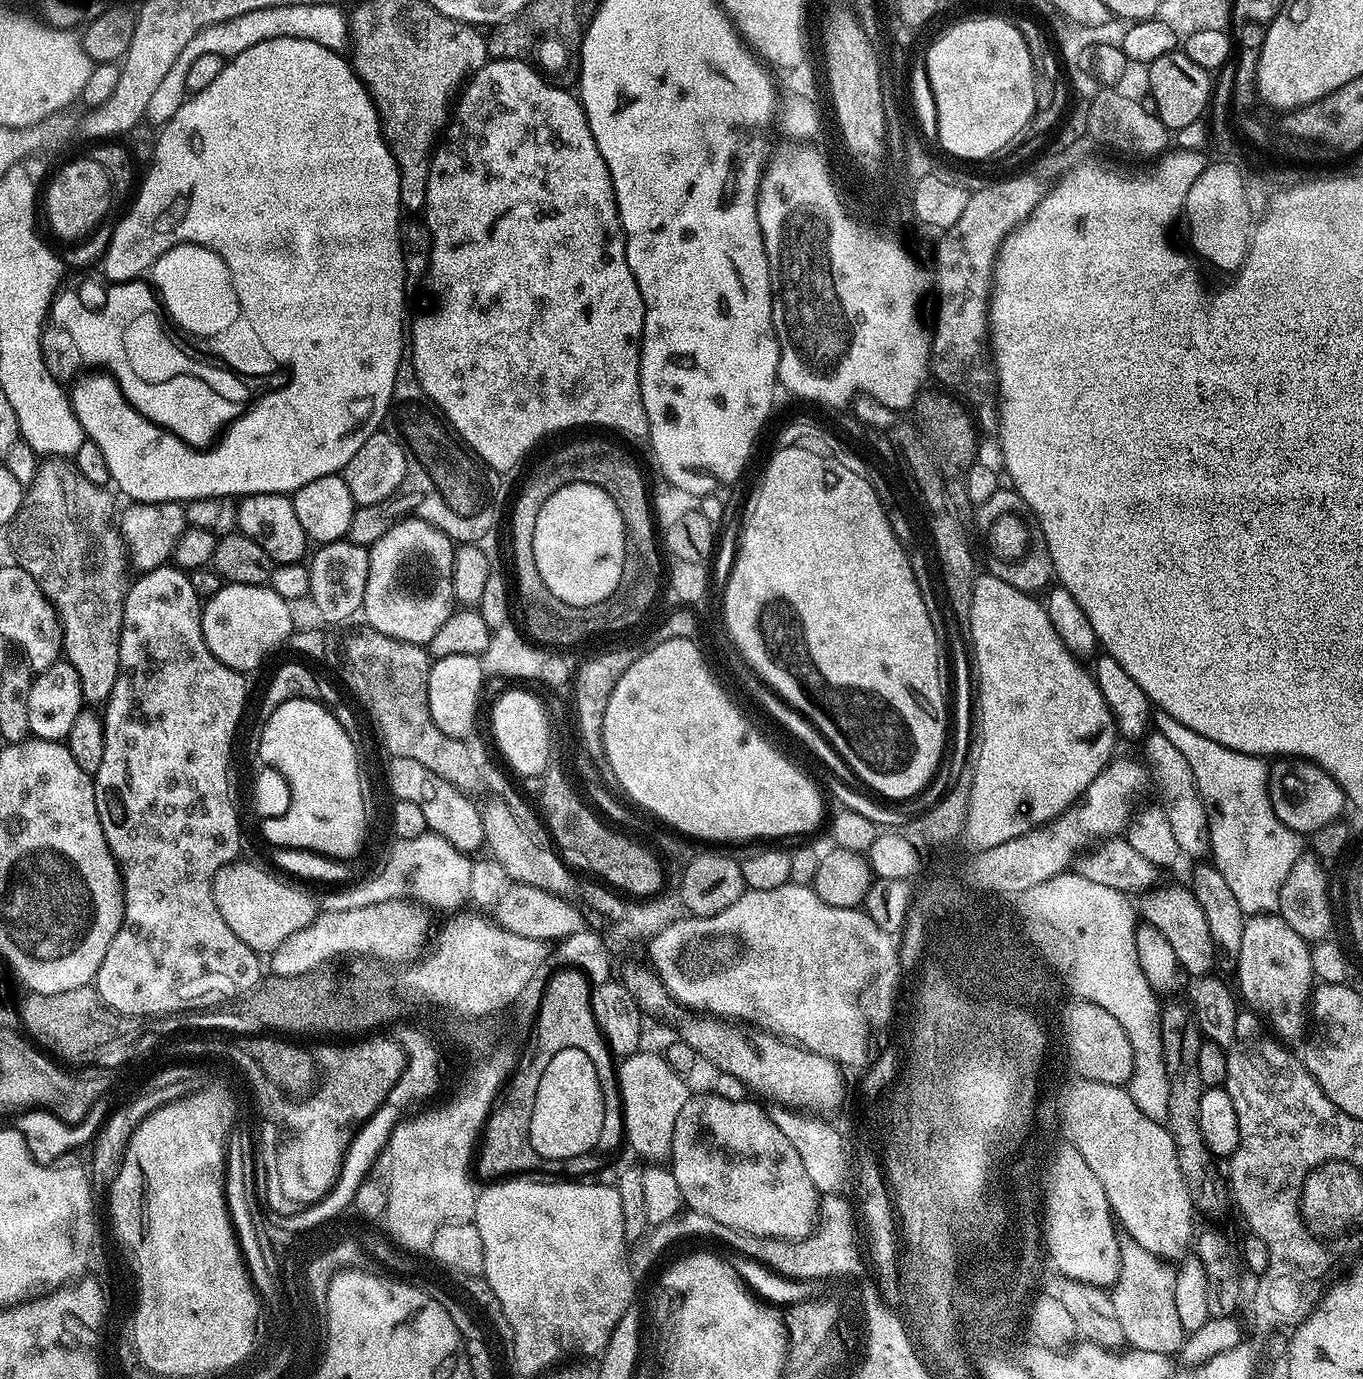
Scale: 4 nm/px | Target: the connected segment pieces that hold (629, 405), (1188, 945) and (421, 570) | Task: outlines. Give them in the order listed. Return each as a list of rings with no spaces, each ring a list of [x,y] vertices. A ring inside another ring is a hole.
[[[489,59],[488,63],[482,65],[473,76],[469,76],[455,101],[454,111],[446,125],[446,131],[434,149],[428,189],[426,190],[426,202],[422,213],[423,223],[427,224],[428,233],[432,235],[432,251],[426,277],[428,292],[432,295],[432,305],[425,312],[418,313],[416,321],[413,324],[411,321],[410,324],[410,359],[414,366],[414,374],[418,378],[418,382],[422,382],[422,390],[426,390],[426,394],[435,402],[438,410],[442,410],[442,414],[450,422],[450,426],[454,426],[454,430],[458,430],[460,437],[468,443],[470,450],[474,450],[478,454],[478,458],[484,463],[485,468],[497,474],[505,474],[504,472],[510,471],[543,436],[548,436],[551,432],[560,432],[563,428],[576,428],[579,424],[597,424],[600,428],[613,428],[614,431],[621,432],[624,436],[644,438],[648,435],[648,419],[640,393],[640,339],[644,337],[644,303],[642,294],[638,290],[638,282],[634,282],[634,274],[626,262],[624,231],[620,225],[620,217],[616,214],[616,195],[610,178],[610,170],[594,142],[594,134],[590,134],[588,119],[579,99],[573,93],[571,96],[566,89],[555,88],[552,84],[555,83],[545,79],[531,63],[522,60]]]
[[[1153,890],[1145,892],[1139,897],[1138,912],[1142,917],[1143,923],[1152,924],[1154,930],[1158,930],[1158,934],[1162,934],[1162,938],[1166,938],[1166,942],[1170,942],[1170,947],[1174,950],[1174,958],[1180,963],[1181,969],[1192,978],[1207,976],[1213,971],[1212,968],[1216,964],[1216,956],[1218,957],[1218,949],[1214,938],[1210,938],[1210,925],[1206,922],[1206,914],[1202,914],[1202,906],[1198,906],[1196,895],[1190,890],[1184,892],[1160,892],[1161,890]]]
[[[400,520],[370,546],[370,578],[362,616],[375,632],[402,642],[427,646],[454,611],[452,554],[454,542],[424,520]]]

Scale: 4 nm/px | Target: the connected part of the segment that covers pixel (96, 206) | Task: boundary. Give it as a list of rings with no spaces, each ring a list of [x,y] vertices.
[[[91,158],[72,160],[48,184],[48,197],[43,197],[42,204],[48,207],[48,224],[64,239],[71,242],[85,236],[99,220],[109,214],[114,189],[108,180],[106,170],[98,166]]]

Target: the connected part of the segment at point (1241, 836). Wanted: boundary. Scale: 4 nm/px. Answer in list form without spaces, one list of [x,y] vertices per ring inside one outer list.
[[[1153,711],[1150,720],[1155,731],[1161,732],[1171,741],[1171,745],[1186,758],[1193,770],[1197,792],[1208,814],[1210,860],[1222,877],[1226,878],[1234,898],[1238,898],[1238,906],[1242,906],[1242,910],[1248,916],[1275,913],[1280,906],[1282,882],[1286,882],[1286,874],[1290,874],[1294,862],[1301,859],[1302,836],[1301,833],[1286,827],[1278,818],[1278,814],[1274,814],[1274,806],[1268,793],[1269,765],[1259,756],[1242,754],[1238,750],[1218,746],[1218,742],[1210,742],[1206,734],[1197,734],[1194,730],[1182,726],[1182,722],[1178,722],[1178,718],[1174,718],[1168,712]]]

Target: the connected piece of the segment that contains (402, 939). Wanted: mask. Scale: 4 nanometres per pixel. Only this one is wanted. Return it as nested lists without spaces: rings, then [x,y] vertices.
[[[391,900],[358,910],[321,911],[310,926],[295,932],[286,942],[271,953],[271,975],[282,978],[307,977],[313,964],[319,964],[326,956],[341,952],[344,958],[352,952],[360,956],[378,956],[382,960],[400,960],[412,944],[420,940],[420,916],[411,903]]]

